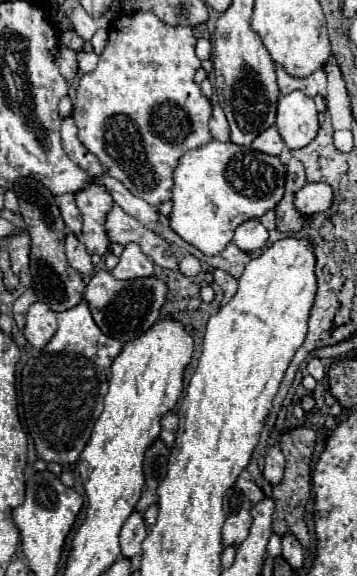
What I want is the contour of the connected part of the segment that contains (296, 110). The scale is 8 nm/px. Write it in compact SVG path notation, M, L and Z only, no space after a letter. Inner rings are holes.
M292 91L278 99L276 125L290 149L306 147L316 137L320 128L318 114L314 99L302 91Z

